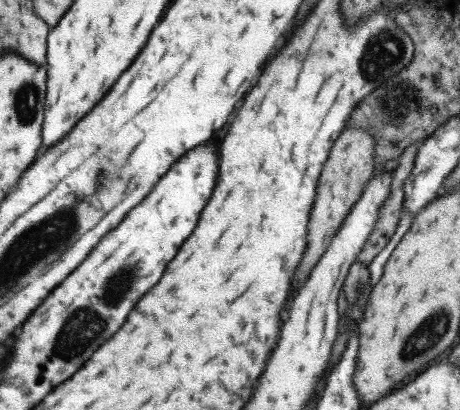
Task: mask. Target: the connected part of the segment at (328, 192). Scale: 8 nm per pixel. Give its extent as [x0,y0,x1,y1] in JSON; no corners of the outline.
[292,127,375,297]

